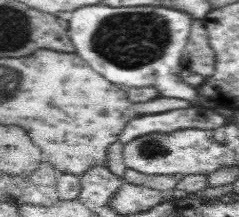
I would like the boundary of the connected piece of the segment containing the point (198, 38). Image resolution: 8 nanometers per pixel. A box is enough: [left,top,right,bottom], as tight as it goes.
[181,18,216,79]

